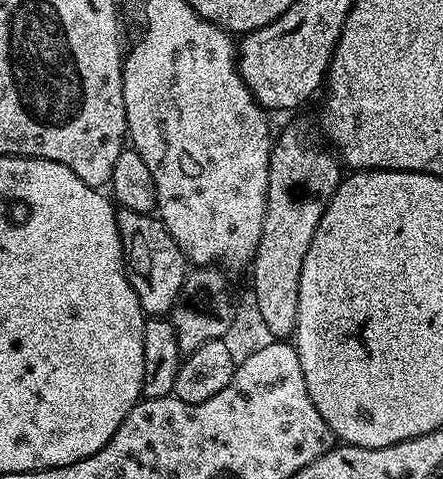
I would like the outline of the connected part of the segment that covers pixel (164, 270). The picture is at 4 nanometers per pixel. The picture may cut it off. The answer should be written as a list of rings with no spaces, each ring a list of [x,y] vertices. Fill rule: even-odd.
[[[122,207],[117,213],[121,247],[125,249],[125,272],[139,298],[139,306],[150,317],[161,318],[172,313],[187,275],[187,261],[175,238],[156,215]]]

